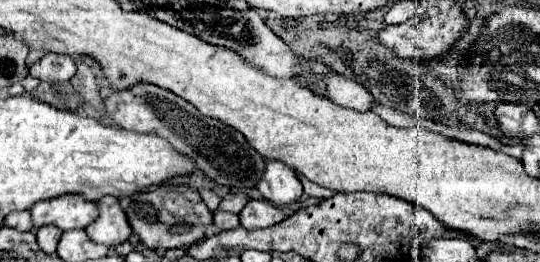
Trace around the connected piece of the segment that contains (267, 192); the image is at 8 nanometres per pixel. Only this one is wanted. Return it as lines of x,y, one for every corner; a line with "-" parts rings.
266,160
258,190
264,198
272,200
278,206
290,204
302,196
302,184
296,178
296,172
282,160

